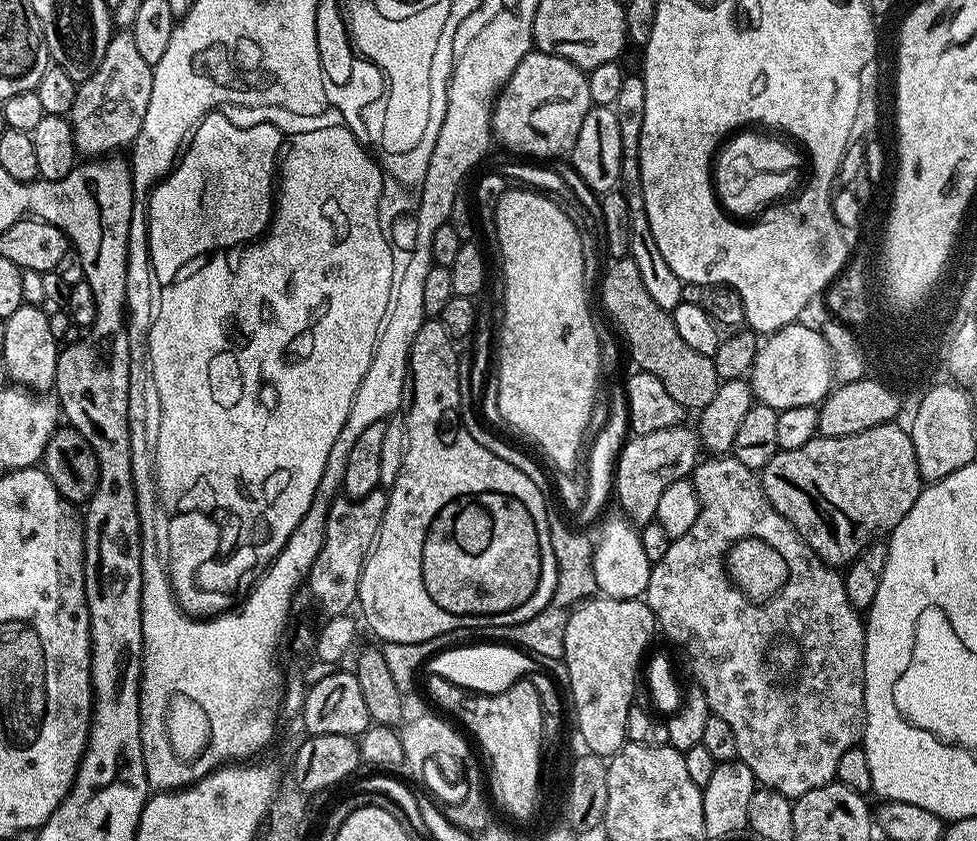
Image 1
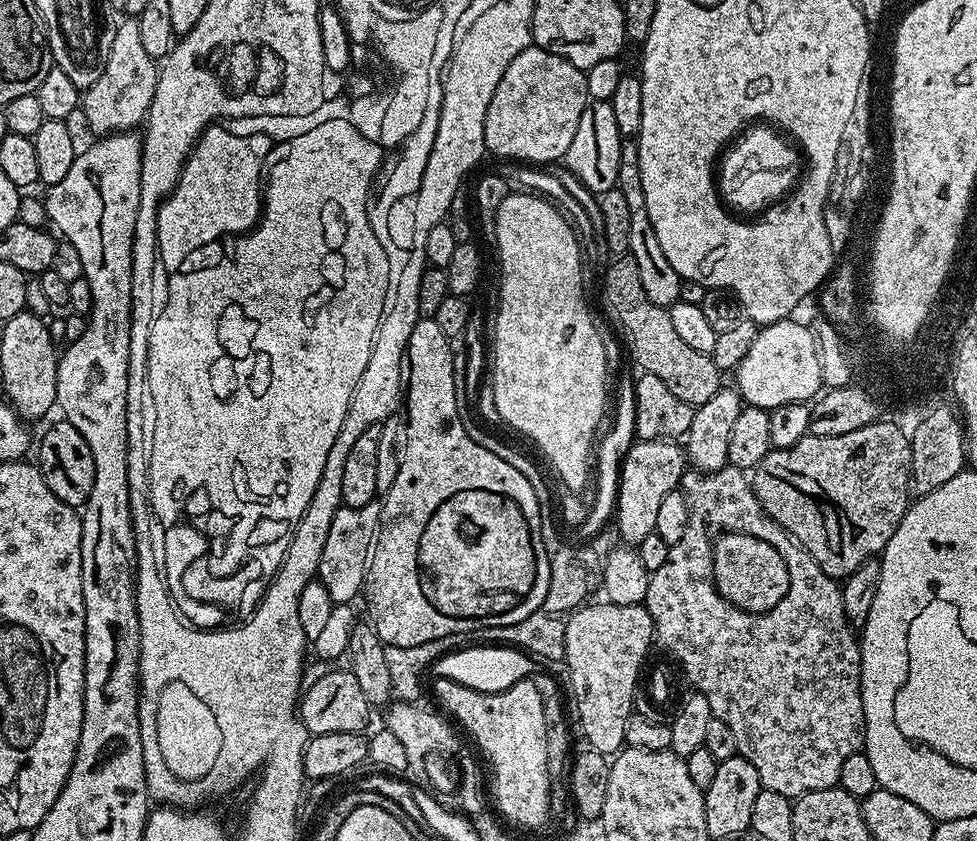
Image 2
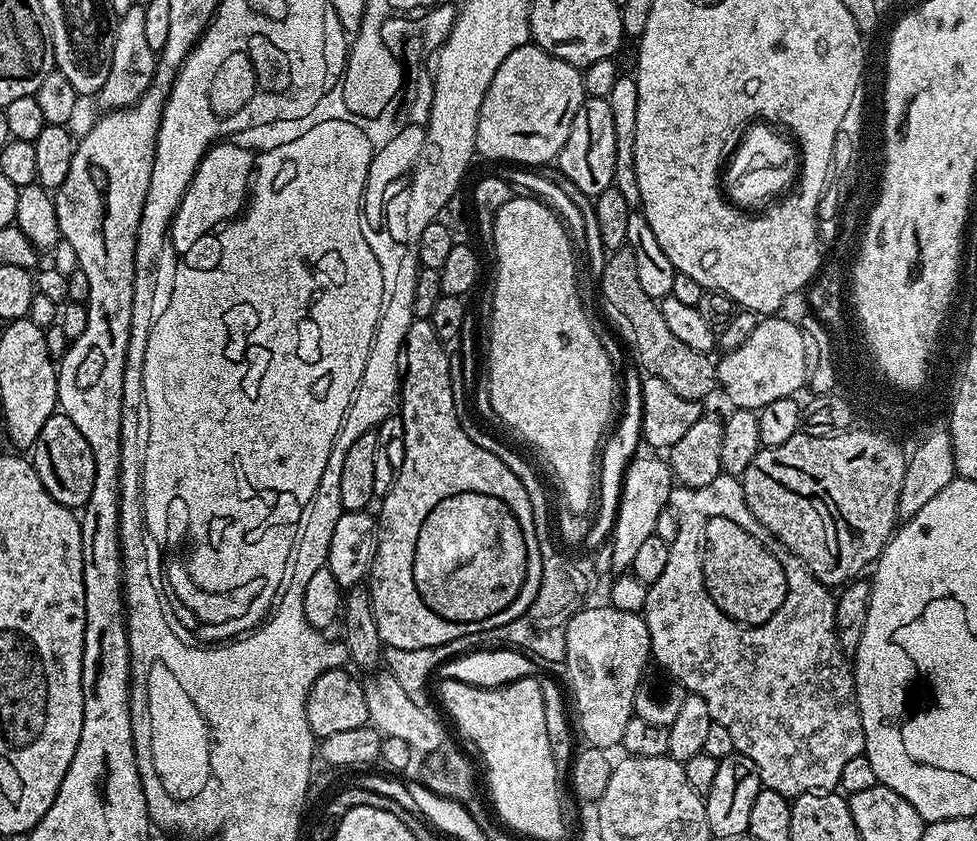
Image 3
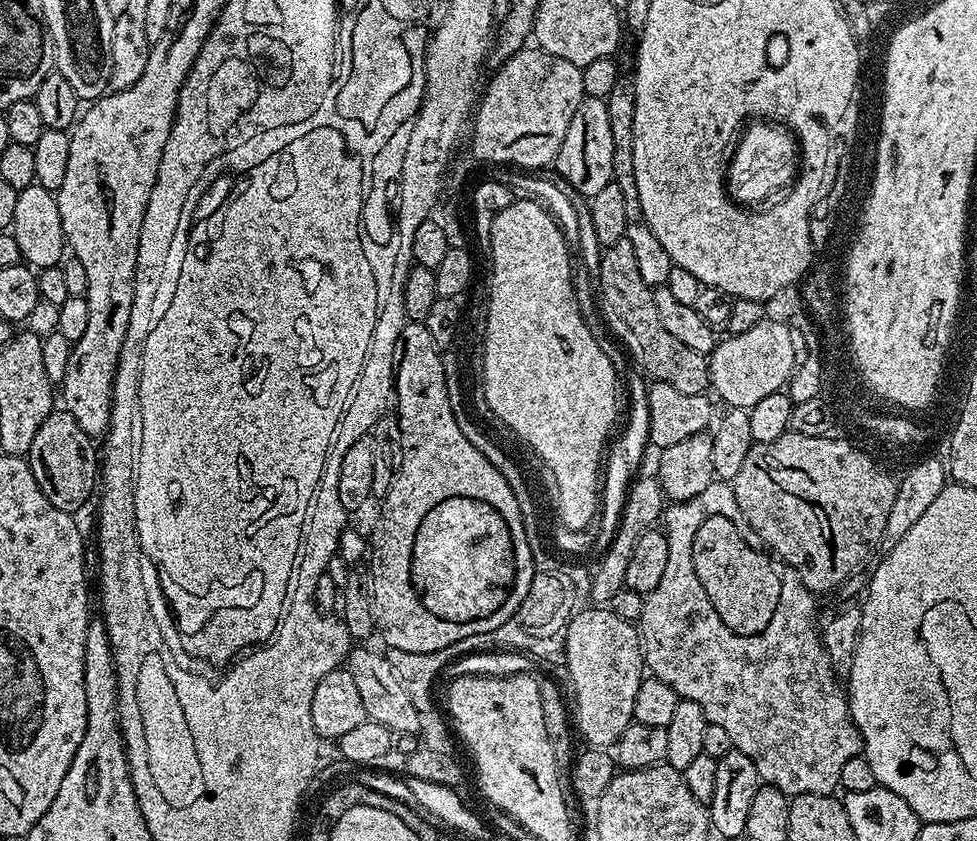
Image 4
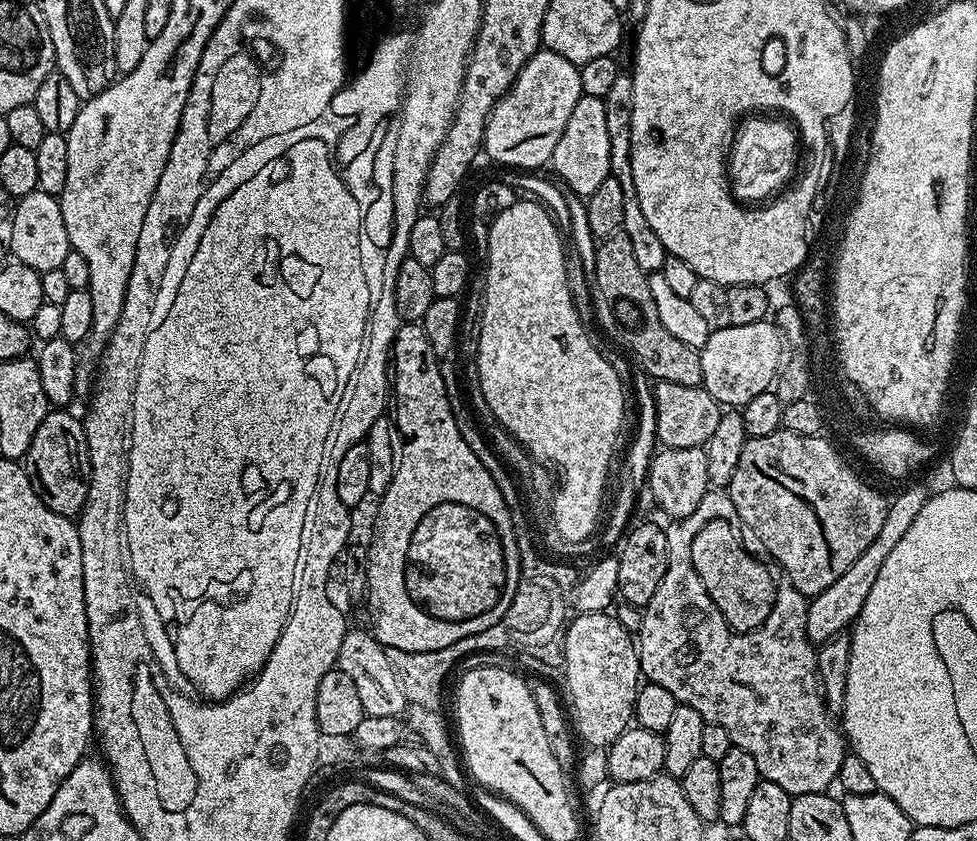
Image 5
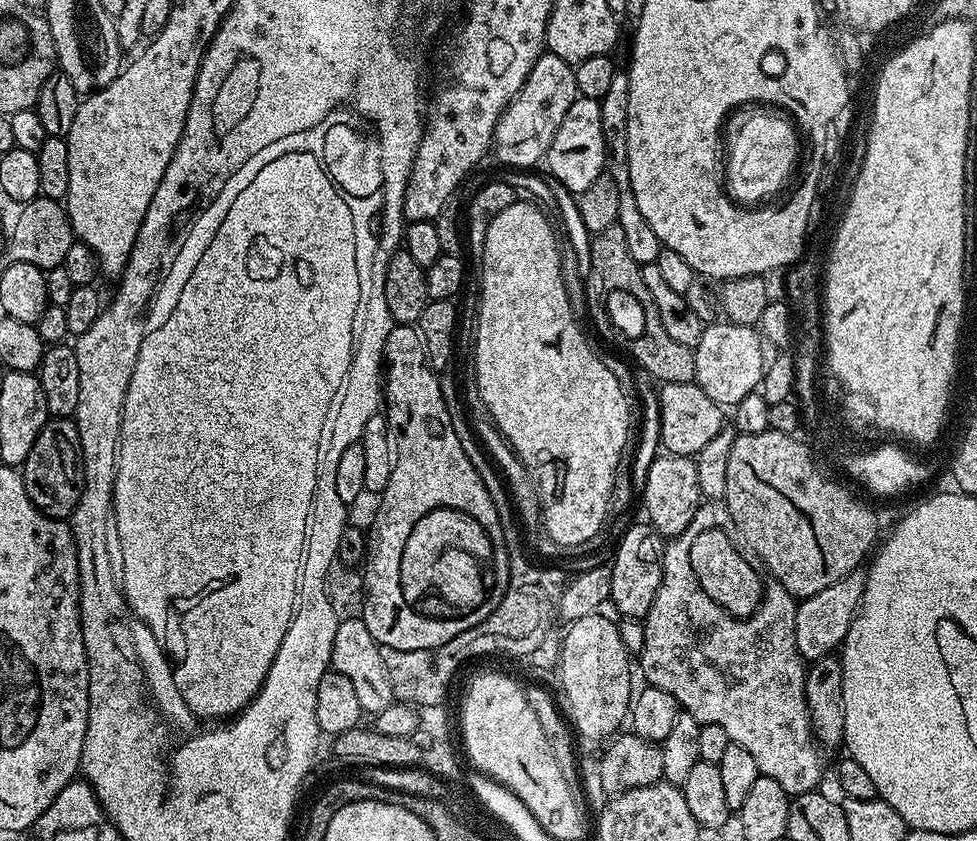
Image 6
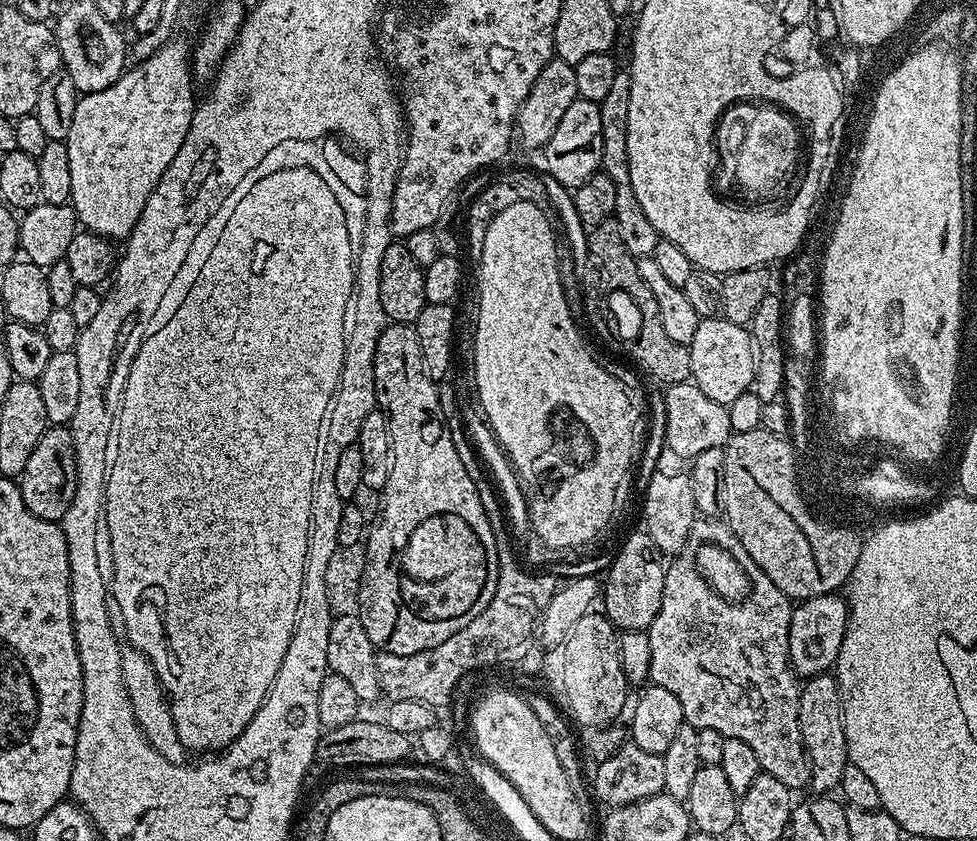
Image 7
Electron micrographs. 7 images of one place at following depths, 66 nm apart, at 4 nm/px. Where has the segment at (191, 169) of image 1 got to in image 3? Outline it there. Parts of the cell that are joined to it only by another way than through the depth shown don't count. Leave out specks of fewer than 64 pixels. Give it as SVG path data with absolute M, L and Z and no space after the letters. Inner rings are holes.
M217 142L202 158L187 192L180 199L175 216L172 217L170 235L173 252L190 253L198 238L207 236L213 228L220 227L222 222L236 219L244 211L250 191L254 152L243 143L232 143L236 142Z

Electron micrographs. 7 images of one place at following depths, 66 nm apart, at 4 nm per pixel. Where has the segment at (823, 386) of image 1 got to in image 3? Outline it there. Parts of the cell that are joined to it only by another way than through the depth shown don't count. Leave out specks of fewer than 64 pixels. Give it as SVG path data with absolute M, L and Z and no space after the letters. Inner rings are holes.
M779 314L757 319L754 334L750 334L742 346L725 351L723 355L716 366L716 379L719 391L728 395L732 408L759 410L777 398L796 396L808 378L803 327L786 322Z

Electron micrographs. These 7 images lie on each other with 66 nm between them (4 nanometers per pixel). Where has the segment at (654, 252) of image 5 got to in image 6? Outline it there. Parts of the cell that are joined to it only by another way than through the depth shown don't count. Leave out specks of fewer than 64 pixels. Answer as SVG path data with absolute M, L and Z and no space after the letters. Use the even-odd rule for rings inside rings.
M618 70L611 80L606 94L600 100L600 117L602 118L602 134L604 135L604 155L606 172L618 182L618 218L616 223L622 226L622 234L626 234L626 247L630 250L630 258L641 266L654 264L662 247L658 234L650 230L650 222L642 218L642 210L638 210L638 202L634 202L634 190L630 186L630 162L628 161L628 111L630 110L630 86L627 71Z

